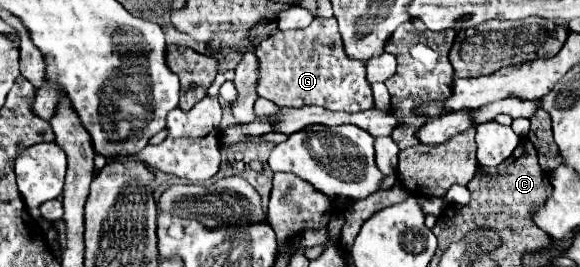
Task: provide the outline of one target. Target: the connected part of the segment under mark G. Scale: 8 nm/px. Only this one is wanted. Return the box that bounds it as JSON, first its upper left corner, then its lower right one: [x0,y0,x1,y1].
[253,18,373,112]

